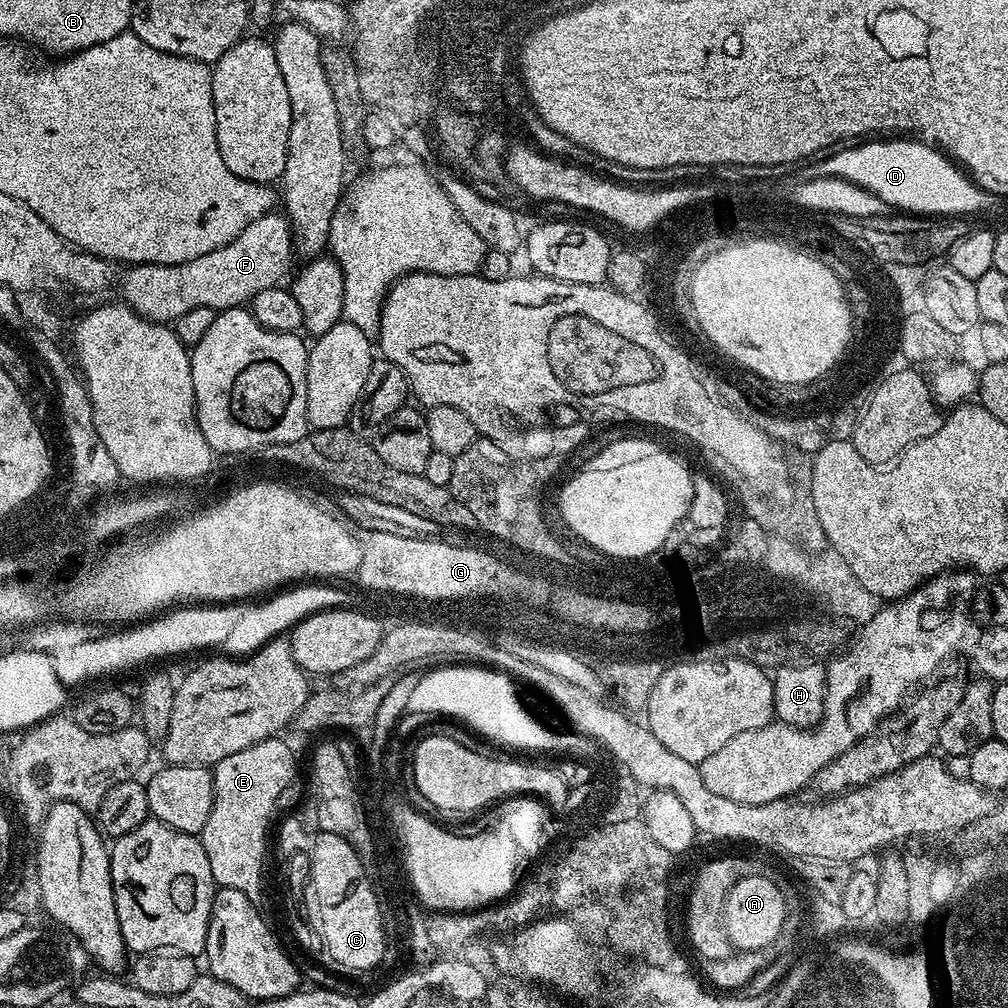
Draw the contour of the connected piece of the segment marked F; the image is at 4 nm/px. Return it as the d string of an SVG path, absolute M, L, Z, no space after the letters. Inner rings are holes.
M273 210L248 224L234 242L230 242L225 248L210 250L210 254L202 254L202 258L194 258L181 264L137 264L129 267L128 273L125 276L123 273L118 280L119 299L142 318L156 324L171 325L178 318L182 318L182 314L198 310L198 306L223 310L247 305L254 298L254 294L277 287L283 281L280 279L289 275L288 267L292 264L292 258L294 259L292 226L286 215Z

